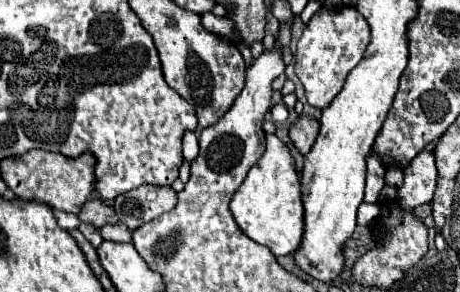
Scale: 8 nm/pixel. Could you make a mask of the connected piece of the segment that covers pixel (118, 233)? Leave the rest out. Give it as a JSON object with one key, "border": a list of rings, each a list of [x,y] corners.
{"border":[[[117,223],[117,225],[105,225],[99,229],[103,239],[109,241],[117,241],[117,243],[129,243],[131,241],[131,231],[127,229],[125,223]]]}

